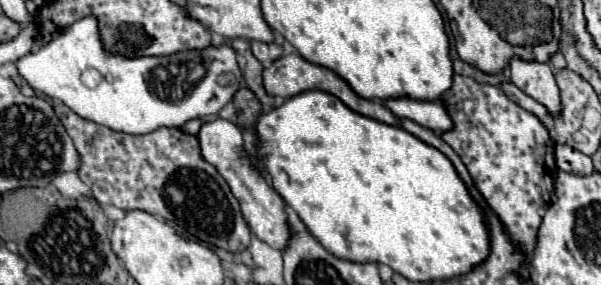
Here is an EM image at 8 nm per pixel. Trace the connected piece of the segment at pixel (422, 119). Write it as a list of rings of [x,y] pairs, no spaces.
[[[392,97],[384,99],[384,105],[398,117],[406,117],[416,121],[422,127],[428,127],[436,133],[440,129],[448,129],[452,121],[448,121],[448,113],[444,113],[444,105],[440,101],[418,101],[412,97]]]

